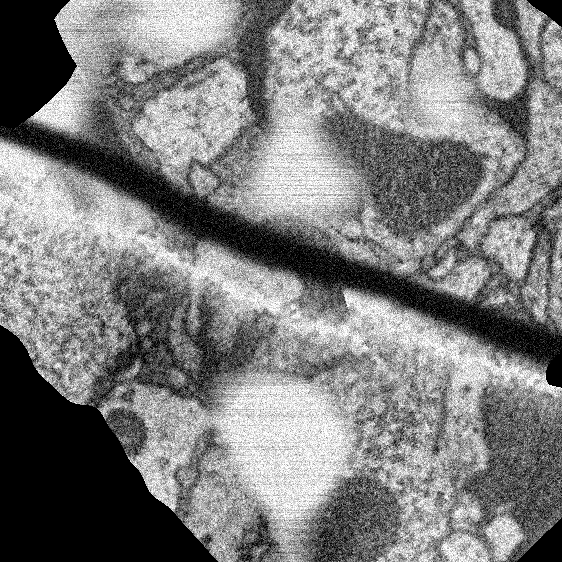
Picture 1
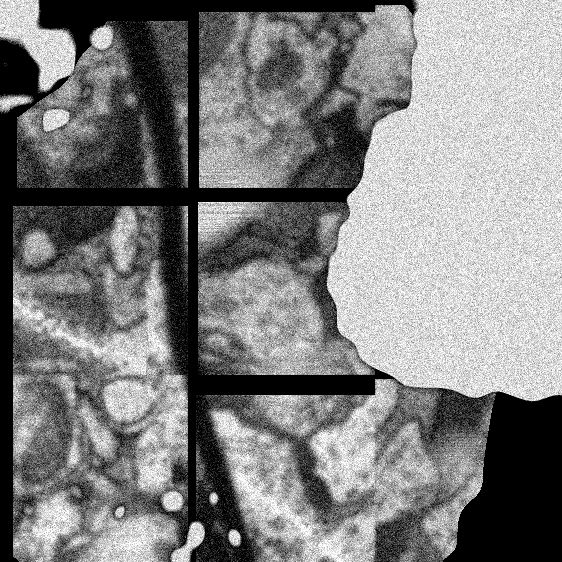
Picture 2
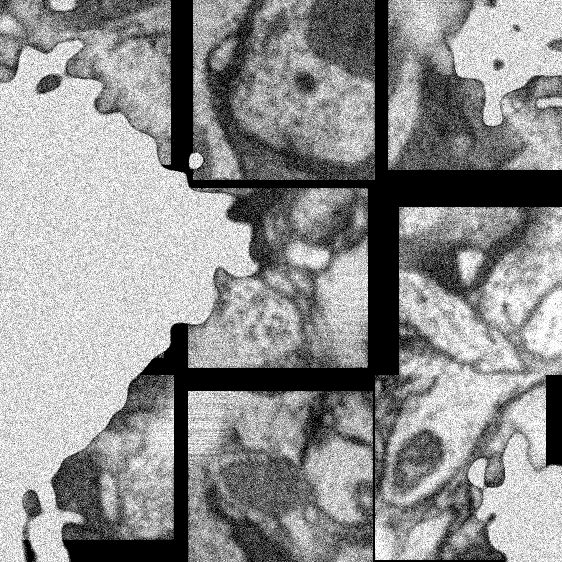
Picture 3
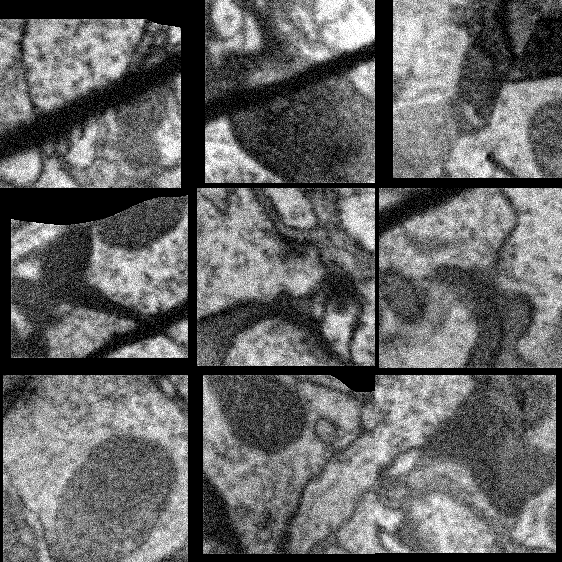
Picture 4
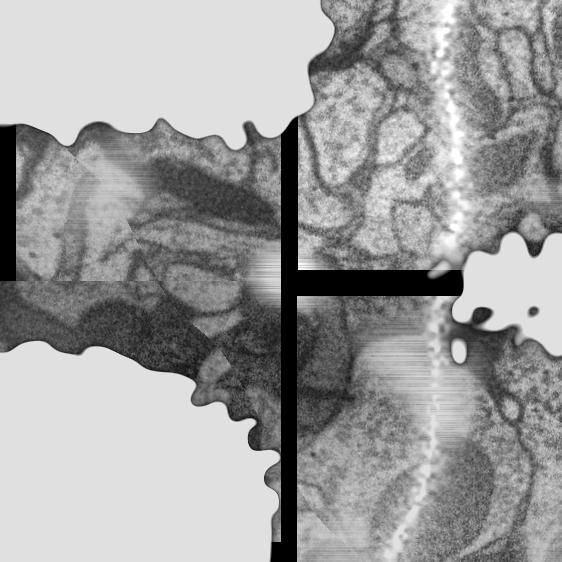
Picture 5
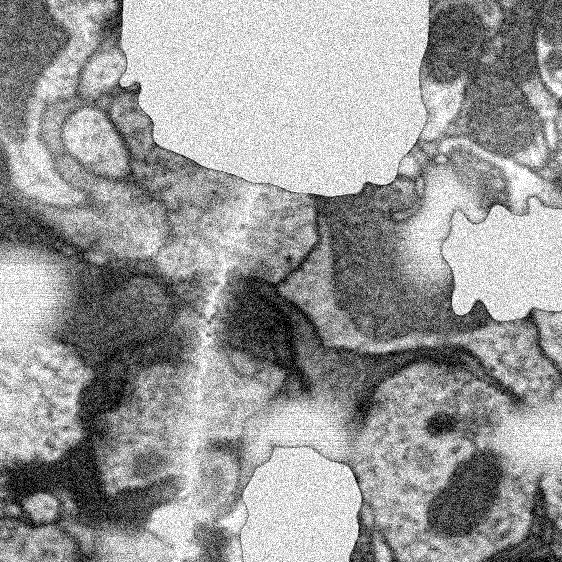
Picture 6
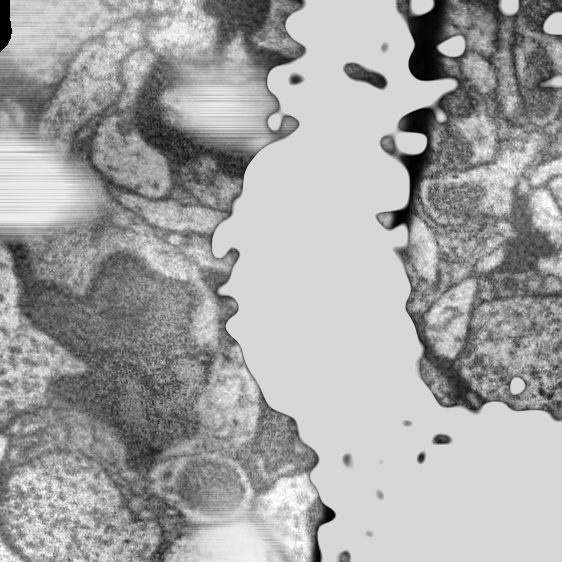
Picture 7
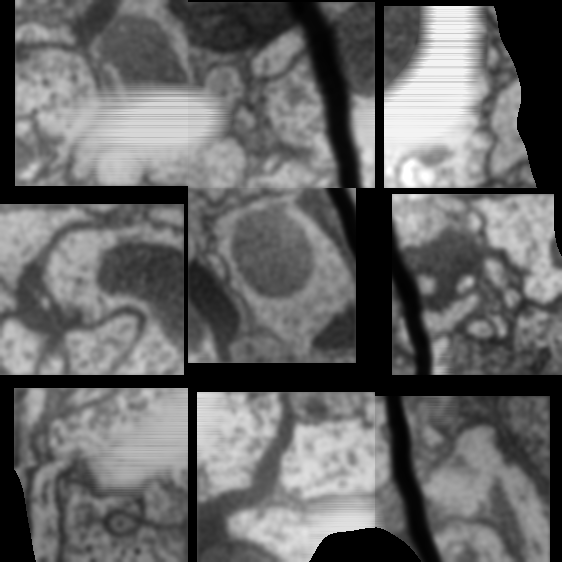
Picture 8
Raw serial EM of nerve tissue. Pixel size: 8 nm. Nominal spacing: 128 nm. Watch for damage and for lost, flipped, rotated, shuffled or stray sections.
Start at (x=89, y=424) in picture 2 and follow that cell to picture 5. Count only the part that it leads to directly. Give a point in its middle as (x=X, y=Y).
(x=399, y=72)

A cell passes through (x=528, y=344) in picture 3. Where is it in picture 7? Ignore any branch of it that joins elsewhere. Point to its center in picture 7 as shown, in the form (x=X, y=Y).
(x=122, y=154)

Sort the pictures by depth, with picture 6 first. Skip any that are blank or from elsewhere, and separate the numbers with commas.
6, 3, 4, 7, 5, 2, 8, 1

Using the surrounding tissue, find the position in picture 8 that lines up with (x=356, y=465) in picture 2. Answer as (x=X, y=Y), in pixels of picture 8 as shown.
(x=302, y=475)

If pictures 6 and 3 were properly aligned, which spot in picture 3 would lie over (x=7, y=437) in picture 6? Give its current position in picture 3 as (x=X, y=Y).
(x=236, y=298)

